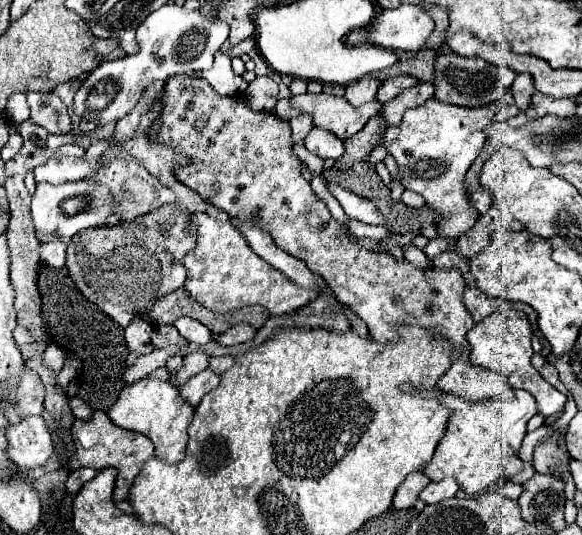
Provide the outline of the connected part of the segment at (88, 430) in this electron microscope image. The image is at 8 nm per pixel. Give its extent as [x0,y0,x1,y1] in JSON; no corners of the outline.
[69,411,153,501]

